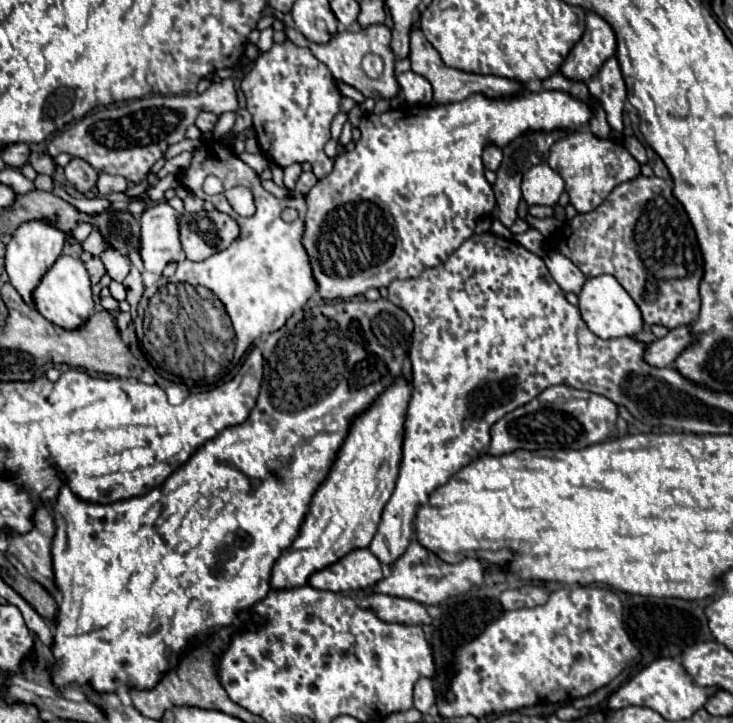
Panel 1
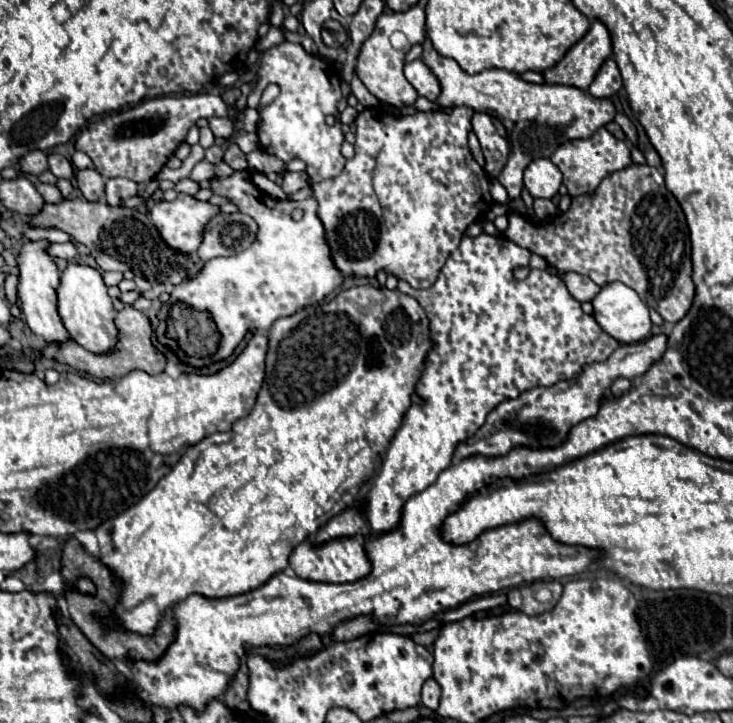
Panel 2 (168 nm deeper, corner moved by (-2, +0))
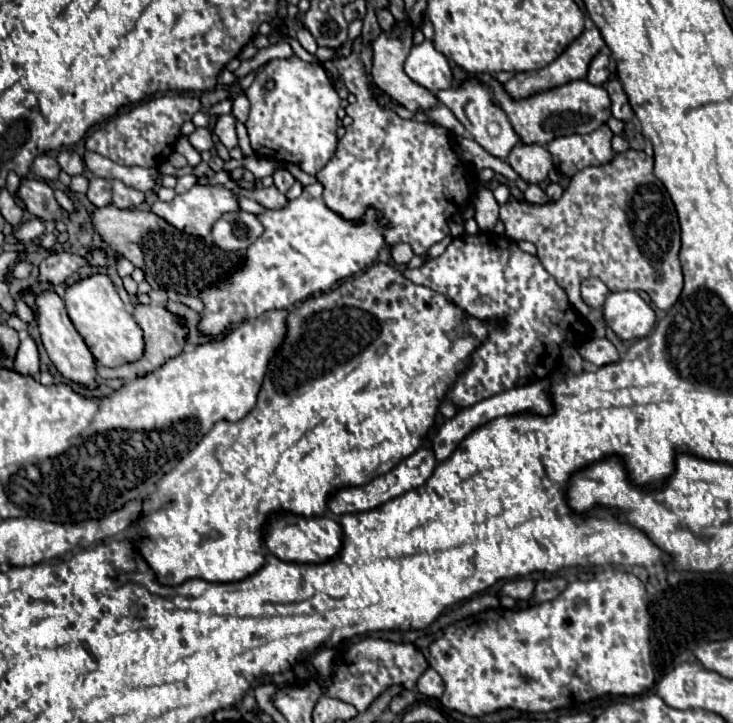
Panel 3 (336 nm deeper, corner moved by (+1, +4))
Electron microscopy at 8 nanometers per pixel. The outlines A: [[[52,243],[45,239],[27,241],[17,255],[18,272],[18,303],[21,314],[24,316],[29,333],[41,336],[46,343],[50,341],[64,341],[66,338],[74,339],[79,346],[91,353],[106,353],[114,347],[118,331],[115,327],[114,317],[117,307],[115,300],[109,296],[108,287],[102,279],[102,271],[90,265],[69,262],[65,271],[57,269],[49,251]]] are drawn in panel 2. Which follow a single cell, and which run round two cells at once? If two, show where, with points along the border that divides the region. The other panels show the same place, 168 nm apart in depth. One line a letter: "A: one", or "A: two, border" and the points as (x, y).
A: two, border (60, 273), (59, 282), (55, 290), (56, 311), (68, 337)

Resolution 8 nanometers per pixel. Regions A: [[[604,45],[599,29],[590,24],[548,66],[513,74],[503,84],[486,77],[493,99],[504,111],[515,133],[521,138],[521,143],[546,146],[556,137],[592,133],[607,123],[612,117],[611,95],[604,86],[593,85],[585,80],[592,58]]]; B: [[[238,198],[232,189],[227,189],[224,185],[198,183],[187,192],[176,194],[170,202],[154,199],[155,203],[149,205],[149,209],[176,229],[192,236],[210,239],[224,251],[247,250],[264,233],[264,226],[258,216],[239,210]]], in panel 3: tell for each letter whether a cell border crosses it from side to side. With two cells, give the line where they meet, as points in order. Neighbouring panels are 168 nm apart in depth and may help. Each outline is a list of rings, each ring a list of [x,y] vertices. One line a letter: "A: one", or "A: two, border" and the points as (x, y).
A: two, border (584, 79), (570, 80), (559, 86), (517, 100), (511, 98), (505, 92), (503, 84)
B: two, border (239, 210), (226, 212), (211, 227), (210, 238)

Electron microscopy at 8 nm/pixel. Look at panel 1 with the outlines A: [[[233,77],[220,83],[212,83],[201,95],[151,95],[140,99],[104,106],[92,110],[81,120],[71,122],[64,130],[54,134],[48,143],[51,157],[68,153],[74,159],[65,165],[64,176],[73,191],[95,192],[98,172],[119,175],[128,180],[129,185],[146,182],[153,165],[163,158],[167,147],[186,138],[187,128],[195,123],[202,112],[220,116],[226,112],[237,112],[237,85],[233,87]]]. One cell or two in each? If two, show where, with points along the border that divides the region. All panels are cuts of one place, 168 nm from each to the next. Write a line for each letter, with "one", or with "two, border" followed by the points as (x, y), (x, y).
A: two, border (74, 158), (84, 159), (97, 172)

